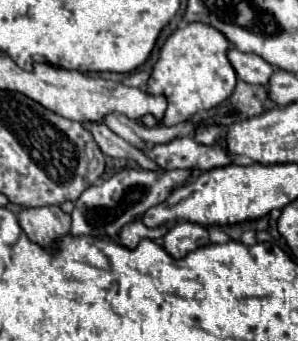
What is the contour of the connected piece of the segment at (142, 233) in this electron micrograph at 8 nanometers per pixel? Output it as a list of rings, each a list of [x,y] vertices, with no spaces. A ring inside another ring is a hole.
[[[125,225],[125,229],[119,233],[119,243],[127,249],[135,249],[139,245],[141,239],[151,239],[157,241],[167,233],[167,227],[155,227],[155,229],[147,229],[147,227],[131,227]]]

